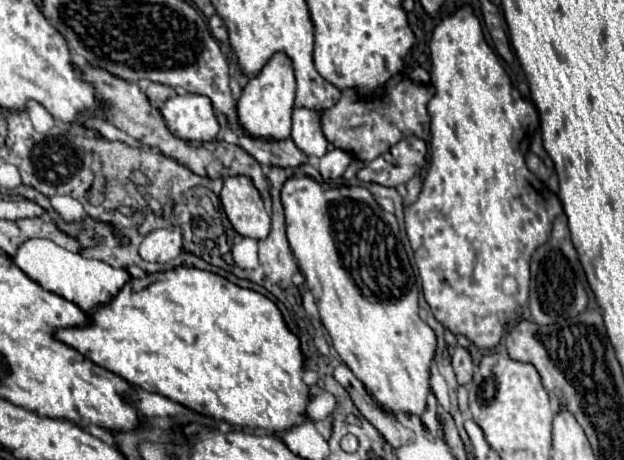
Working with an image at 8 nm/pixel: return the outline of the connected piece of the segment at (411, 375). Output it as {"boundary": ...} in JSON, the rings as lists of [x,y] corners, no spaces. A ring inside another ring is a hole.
{"boundary":[[[291,178],[283,184],[281,200],[287,218],[287,238],[315,296],[319,316],[327,328],[333,348],[349,370],[363,382],[365,390],[389,414],[423,416],[429,398],[429,376],[435,358],[435,332],[419,318],[419,288],[403,248],[397,218],[385,212],[363,186],[323,188],[313,178]]]}

